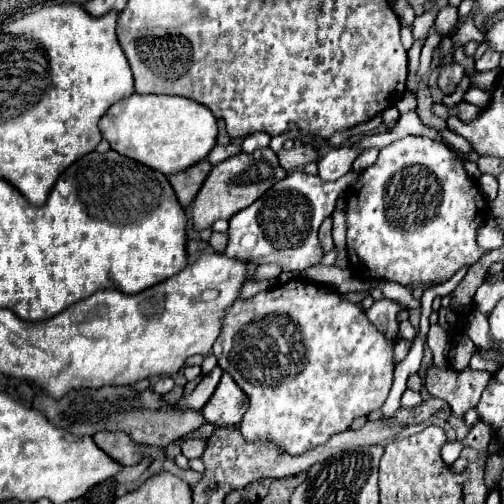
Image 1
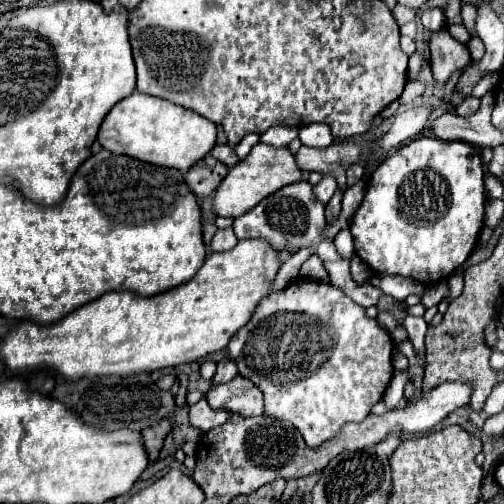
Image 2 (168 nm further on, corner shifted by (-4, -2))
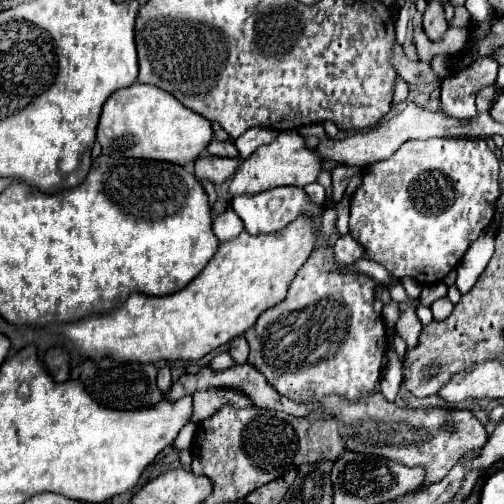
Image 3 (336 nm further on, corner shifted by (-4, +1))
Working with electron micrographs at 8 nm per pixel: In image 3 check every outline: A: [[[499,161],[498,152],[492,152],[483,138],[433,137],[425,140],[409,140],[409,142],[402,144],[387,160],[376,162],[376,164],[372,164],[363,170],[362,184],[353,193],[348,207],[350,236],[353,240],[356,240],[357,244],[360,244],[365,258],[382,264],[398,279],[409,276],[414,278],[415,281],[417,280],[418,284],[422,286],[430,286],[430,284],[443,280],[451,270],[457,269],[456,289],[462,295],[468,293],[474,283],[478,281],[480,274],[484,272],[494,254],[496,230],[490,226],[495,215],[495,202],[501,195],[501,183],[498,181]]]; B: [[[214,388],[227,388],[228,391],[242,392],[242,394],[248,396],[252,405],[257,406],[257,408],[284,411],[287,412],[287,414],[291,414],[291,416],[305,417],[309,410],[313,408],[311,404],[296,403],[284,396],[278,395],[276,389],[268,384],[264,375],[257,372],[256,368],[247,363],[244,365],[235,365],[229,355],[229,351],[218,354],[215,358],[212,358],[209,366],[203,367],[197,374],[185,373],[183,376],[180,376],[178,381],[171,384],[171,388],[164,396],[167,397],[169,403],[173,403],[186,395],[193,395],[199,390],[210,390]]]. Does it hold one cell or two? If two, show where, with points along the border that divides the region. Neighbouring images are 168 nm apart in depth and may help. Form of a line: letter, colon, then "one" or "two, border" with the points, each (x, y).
A: two, border (490, 227), (485, 228), (469, 244), (457, 268)
B: two, border (234, 365), (223, 370), (214, 370), (208, 366)

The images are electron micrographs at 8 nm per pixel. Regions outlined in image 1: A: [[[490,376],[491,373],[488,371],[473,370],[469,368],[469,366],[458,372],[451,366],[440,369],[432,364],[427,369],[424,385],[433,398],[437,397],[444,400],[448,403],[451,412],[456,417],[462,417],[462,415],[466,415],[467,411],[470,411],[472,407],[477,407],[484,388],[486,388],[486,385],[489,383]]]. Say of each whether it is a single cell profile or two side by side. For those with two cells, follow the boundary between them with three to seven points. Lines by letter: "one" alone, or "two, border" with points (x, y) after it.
A: one

